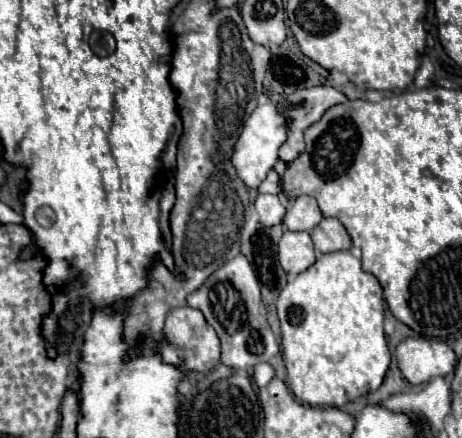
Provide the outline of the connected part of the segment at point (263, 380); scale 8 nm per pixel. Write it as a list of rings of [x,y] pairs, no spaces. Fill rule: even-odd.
[[[266,363],[266,365],[258,365],[258,369],[254,371],[254,381],[258,387],[266,387],[274,377],[274,369]]]

